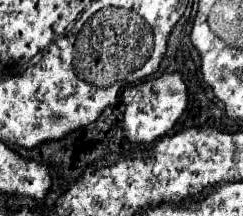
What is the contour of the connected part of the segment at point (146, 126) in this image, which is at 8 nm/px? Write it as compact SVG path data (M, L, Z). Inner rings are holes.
M171 72L163 74L157 79L148 79L139 86L125 88L123 100L125 100L125 114L123 114L123 132L126 140L149 144L155 142L157 138L164 137L165 132L169 132L175 122L181 118L181 114L187 110L187 84L183 80L181 72Z

